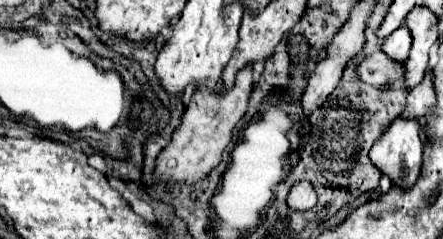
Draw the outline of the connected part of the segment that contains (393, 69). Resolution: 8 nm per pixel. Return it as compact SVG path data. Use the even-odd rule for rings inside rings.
M376 51L356 65L356 75L368 85L398 83L404 79L404 65L388 59L382 51Z

